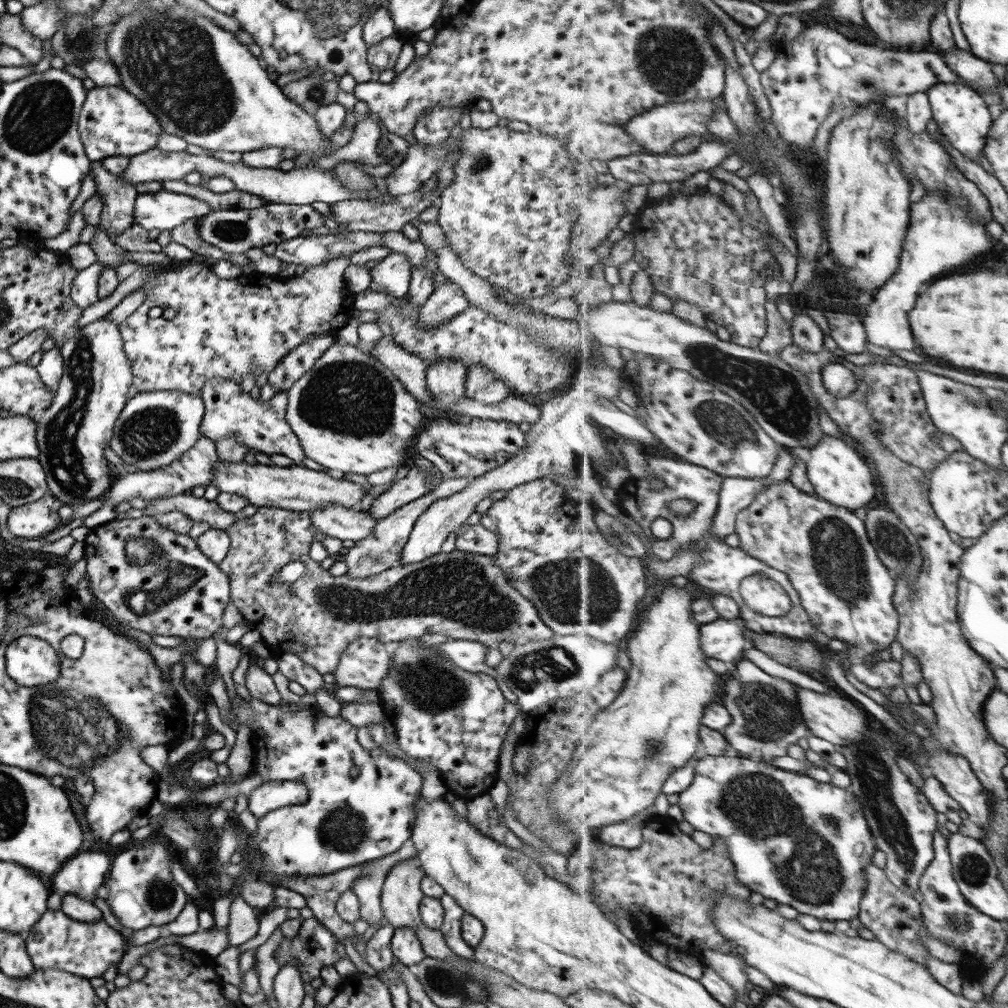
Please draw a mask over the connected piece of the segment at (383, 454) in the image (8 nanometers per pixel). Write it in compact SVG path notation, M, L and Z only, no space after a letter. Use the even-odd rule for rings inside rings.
M334 342L323 354L315 360L313 366L301 378L298 378L286 390L286 414L285 419L293 434L298 438L304 456L315 461L328 471L338 470L345 474L364 474L368 475L384 468L400 467L407 463L409 455L407 450L413 446L415 435L421 430L421 415L419 413L418 401L403 388L403 385L393 376L393 373L385 368L375 357L366 354L357 346L348 345L345 342Z

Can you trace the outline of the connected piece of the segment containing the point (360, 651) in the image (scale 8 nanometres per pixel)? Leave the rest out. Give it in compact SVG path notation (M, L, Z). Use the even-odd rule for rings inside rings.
M357 637L347 645L347 648L344 648L339 656L337 667L332 673L335 680L334 687L351 686L359 690L376 690L391 667L391 656L391 653L387 653L384 643L376 638Z

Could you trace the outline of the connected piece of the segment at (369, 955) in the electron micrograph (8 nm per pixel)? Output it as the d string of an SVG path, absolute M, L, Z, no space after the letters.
M389 923L379 927L364 945L363 960L376 972L388 968L395 959L390 950L393 929Z

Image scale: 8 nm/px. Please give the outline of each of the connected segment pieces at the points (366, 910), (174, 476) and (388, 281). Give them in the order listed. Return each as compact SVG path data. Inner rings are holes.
M407 839L395 852L360 864L362 873L357 875L349 888L358 900L359 919L365 920L369 926L381 920L380 890L388 870L400 860L415 856L413 843Z
M199 437L187 452L183 453L175 462L171 462L169 466L165 466L165 468L151 470L149 472L138 471L132 474L120 474L117 481L113 481L104 494L107 496L107 501L99 509L86 516L81 526L90 529L94 526L112 521L116 514L113 507L119 504L119 502L135 498L135 496L138 496L144 501L148 501L185 493L185 490L190 490L193 486L205 487L211 482L213 468L215 468L215 462L217 461L218 458L214 449L214 441L205 437Z
M390 252L369 270L370 281L367 289L382 291L391 296L404 296L408 291L410 271L409 259L405 255Z

